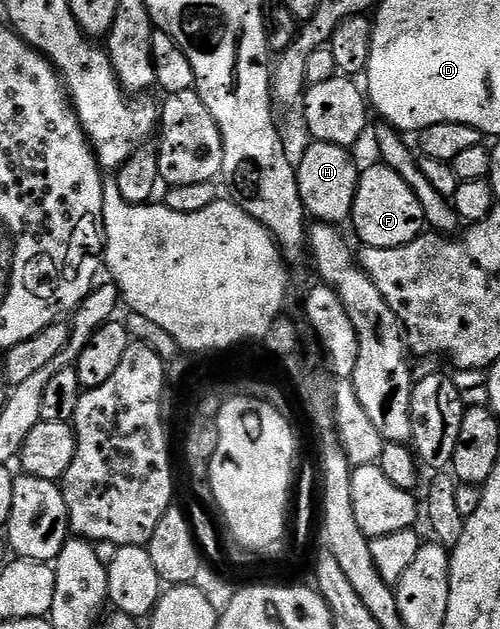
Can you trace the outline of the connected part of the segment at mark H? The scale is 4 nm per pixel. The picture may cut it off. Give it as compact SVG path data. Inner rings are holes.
M319 142L309 145L304 157L298 160L296 170L296 181L304 211L313 221L321 224L343 225L343 220L345 223L352 215L361 169L356 168L356 160L351 156L353 153L347 148Z

